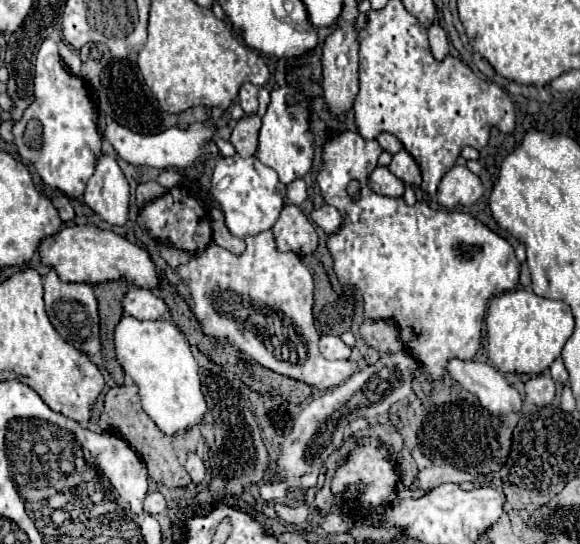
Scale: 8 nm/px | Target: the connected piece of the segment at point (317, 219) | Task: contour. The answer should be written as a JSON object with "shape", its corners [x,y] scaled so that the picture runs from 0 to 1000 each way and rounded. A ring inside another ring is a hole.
{"shape":[[[564,375],[553,382],[540,384],[533,395],[533,403],[555,419],[562,430],[578,426],[590,412],[586,390],[574,379]]]}

